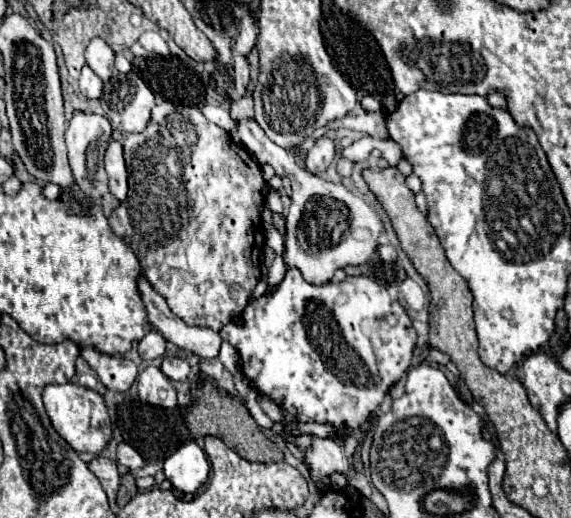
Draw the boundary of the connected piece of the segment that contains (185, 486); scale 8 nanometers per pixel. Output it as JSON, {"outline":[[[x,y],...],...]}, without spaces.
{"outline":[[[189,442],[163,464],[165,478],[183,494],[195,494],[209,478],[209,460],[197,442]]]}

